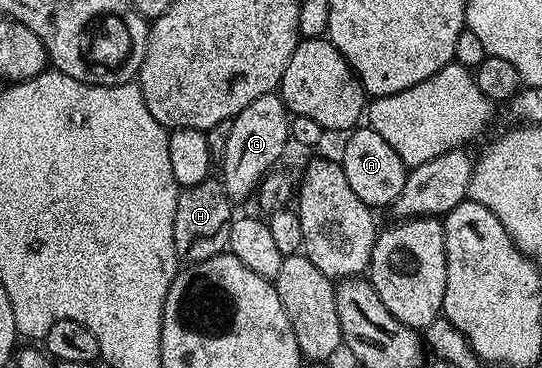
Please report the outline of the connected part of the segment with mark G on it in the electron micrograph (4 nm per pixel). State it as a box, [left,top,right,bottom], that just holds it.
[220,92,291,203]

